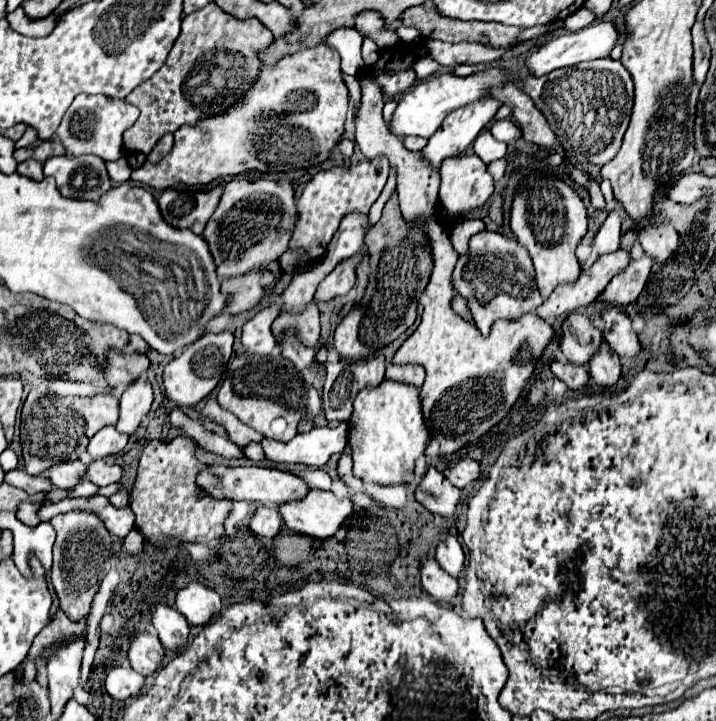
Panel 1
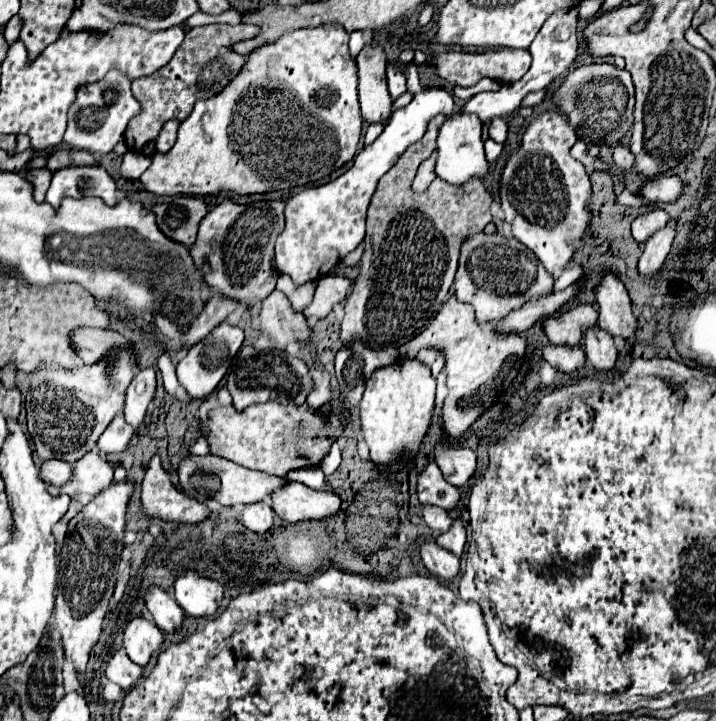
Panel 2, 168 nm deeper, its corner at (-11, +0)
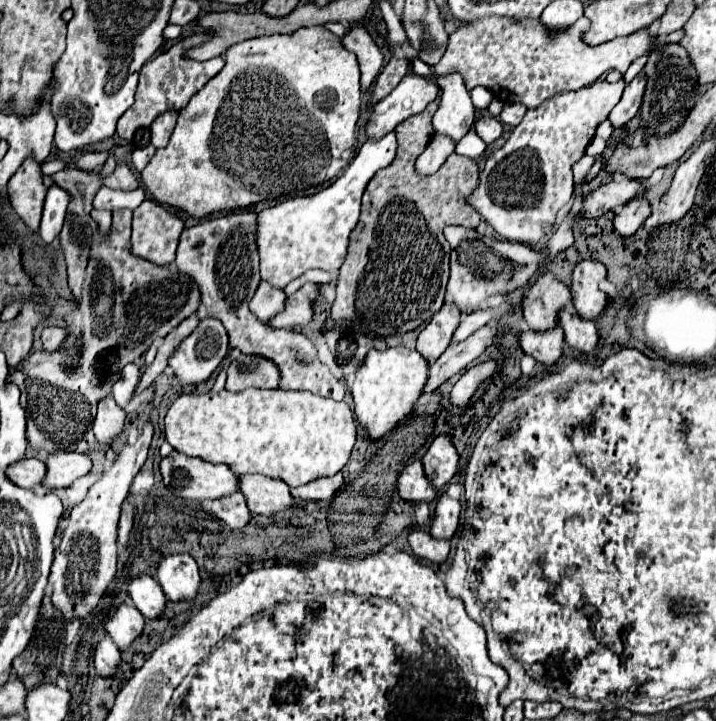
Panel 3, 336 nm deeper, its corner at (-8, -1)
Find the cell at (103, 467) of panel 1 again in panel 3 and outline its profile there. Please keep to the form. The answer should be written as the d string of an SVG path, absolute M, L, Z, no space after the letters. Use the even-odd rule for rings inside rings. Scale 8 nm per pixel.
M65 451L65 453L51 453L45 459L47 475L43 485L51 489L65 489L71 487L79 477L85 477L91 471L91 459L87 455Z

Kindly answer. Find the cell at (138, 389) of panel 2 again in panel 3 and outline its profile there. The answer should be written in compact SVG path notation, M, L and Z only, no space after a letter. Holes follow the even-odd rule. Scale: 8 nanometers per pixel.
M135 363L125 365L121 381L117 381L117 383L113 385L113 397L115 397L115 401L117 401L119 407L125 409L125 407L129 405L129 401L133 399L135 389L137 389L137 385L139 385L139 379L141 379L139 367L137 367Z

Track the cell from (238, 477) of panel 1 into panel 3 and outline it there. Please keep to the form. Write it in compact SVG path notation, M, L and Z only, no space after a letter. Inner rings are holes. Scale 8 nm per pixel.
M173 451L161 459L161 475L165 485L187 501L215 501L239 491L239 477L229 465L213 465L199 457L187 457L185 453Z

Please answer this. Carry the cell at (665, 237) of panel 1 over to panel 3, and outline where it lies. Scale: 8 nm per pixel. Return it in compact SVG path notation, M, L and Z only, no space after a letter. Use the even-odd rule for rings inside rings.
M635 197L633 201L629 201L629 205L625 205L615 215L615 221L613 221L615 231L621 237L631 237L631 235L635 235L635 229L639 229L649 215L651 215L649 201L643 197Z

